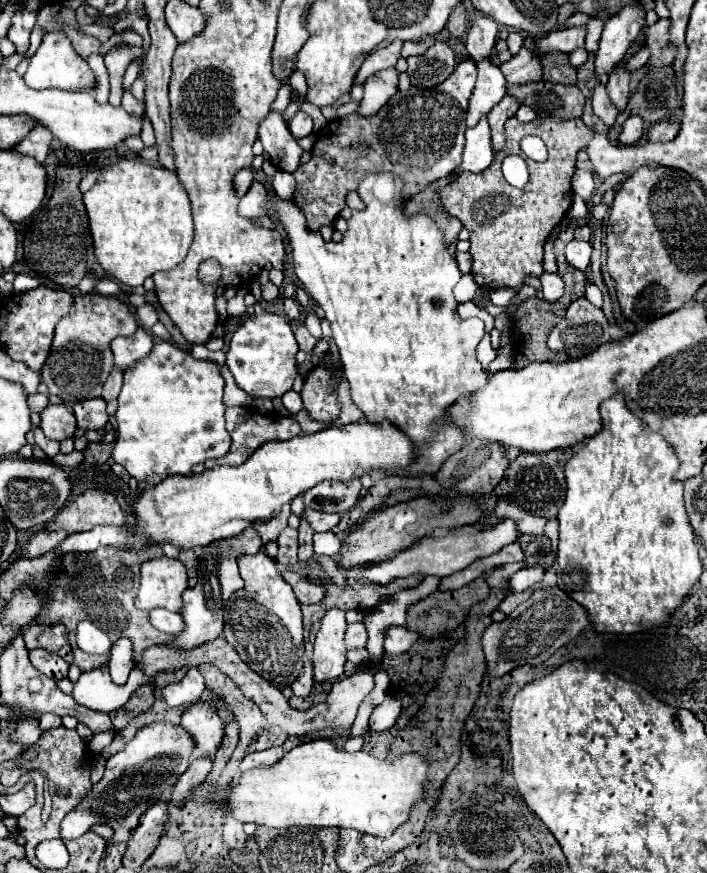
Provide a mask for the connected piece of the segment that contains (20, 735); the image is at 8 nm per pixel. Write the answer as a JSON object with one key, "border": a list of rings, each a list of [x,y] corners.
{"border":[[[26,718],[16,724],[16,730],[10,734],[10,740],[20,742],[22,746],[30,746],[30,744],[38,742],[38,734],[40,734],[38,718]]]}

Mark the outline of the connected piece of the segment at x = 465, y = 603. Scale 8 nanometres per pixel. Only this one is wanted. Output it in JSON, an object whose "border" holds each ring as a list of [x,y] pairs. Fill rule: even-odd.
{"border":[[[482,574],[480,578],[476,578],[474,582],[470,582],[468,586],[456,590],[456,592],[434,592],[428,598],[420,600],[418,604],[408,608],[408,628],[410,630],[418,630],[422,636],[428,638],[438,638],[450,630],[456,630],[458,624],[462,624],[470,612],[470,608],[482,600],[486,600],[490,594],[490,588],[486,584],[486,574]]]}

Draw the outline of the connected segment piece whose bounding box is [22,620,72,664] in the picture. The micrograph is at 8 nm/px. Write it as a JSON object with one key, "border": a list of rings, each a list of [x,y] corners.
{"border":[[[36,620],[24,630],[22,636],[24,636],[28,650],[44,648],[44,650],[56,652],[68,664],[72,664],[72,648],[70,648],[70,642],[68,642],[68,630],[62,622],[44,624],[44,622]]]}

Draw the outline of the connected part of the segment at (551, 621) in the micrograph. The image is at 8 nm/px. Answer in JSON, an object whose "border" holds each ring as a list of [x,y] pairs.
{"border":[[[560,588],[534,590],[528,600],[524,600],[510,616],[506,616],[506,620],[490,624],[484,632],[482,638],[488,674],[498,678],[524,664],[544,664],[556,650],[560,650],[588,626],[590,622],[584,608],[568,598],[568,594],[564,594]]]}

